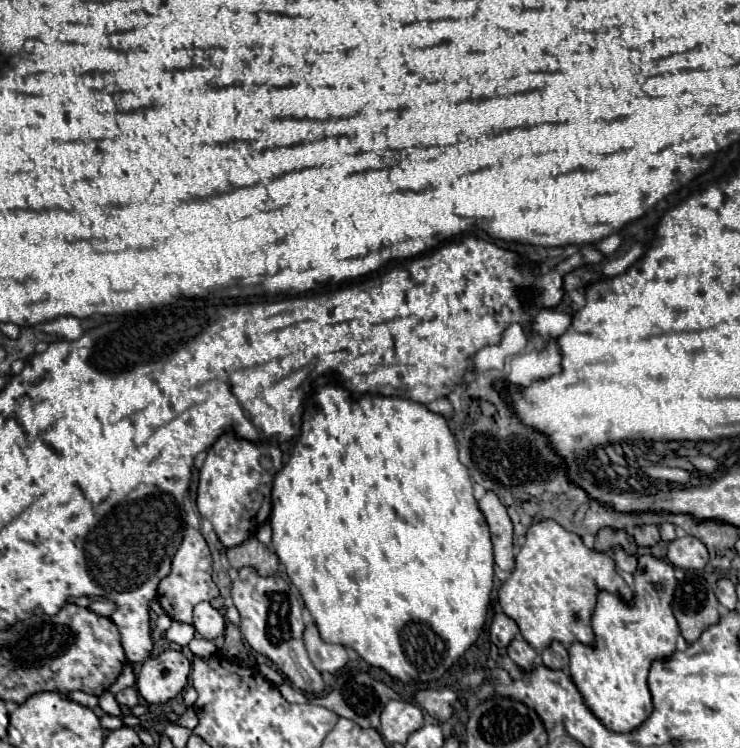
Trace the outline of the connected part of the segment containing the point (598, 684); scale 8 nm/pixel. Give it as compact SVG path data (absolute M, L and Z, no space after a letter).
M651 554L637 556L637 570L633 574L633 580L635 588L631 600L623 600L619 594L607 590L597 592L597 606L591 616L591 628L595 634L593 646L581 642L569 644L569 656L571 656L569 674L577 684L577 688L581 690L585 704L591 708L591 712L613 732L631 732L649 716L649 710L653 710L651 694L647 688L649 666L655 658L669 656L675 650L675 640L679 636L679 626L671 612L671 600L675 590L673 566Z

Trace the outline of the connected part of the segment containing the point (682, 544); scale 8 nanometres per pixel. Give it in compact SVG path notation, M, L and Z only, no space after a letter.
M683 536L669 542L667 558L673 566L685 568L685 570L703 570L709 560L709 552L699 538Z

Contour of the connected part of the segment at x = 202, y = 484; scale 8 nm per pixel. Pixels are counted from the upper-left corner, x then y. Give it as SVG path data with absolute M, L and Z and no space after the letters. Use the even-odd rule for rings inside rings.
M225 432L207 450L199 470L197 508L203 518L213 524L223 546L237 546L253 536L257 526L271 514L271 484L281 470L281 450L273 444L253 444L239 438L235 432ZM269 462L269 464L265 464Z

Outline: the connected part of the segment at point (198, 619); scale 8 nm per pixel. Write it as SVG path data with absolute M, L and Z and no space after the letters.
M199 602L193 610L193 626L195 626L197 634L201 634L203 638L215 640L225 630L225 618L209 602Z

